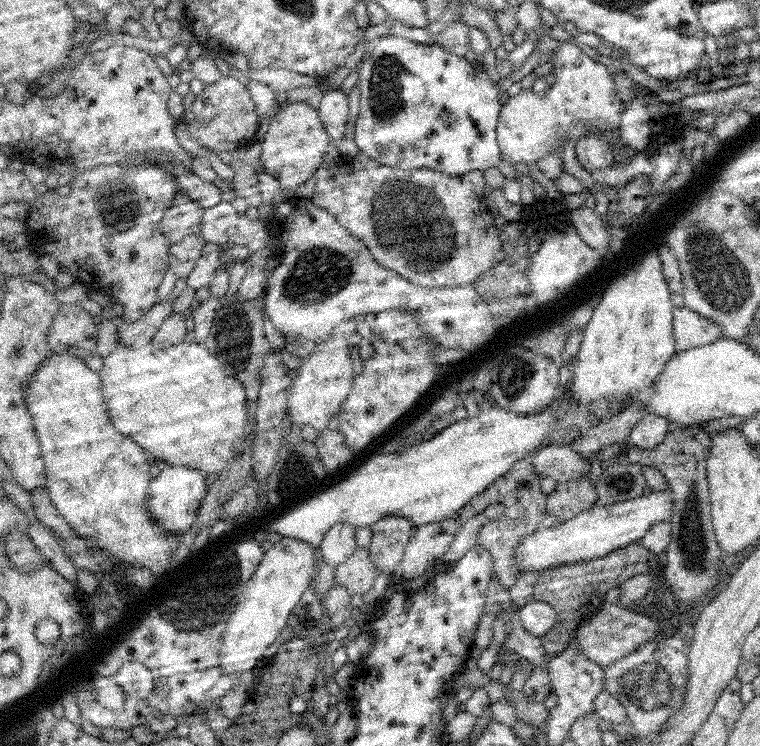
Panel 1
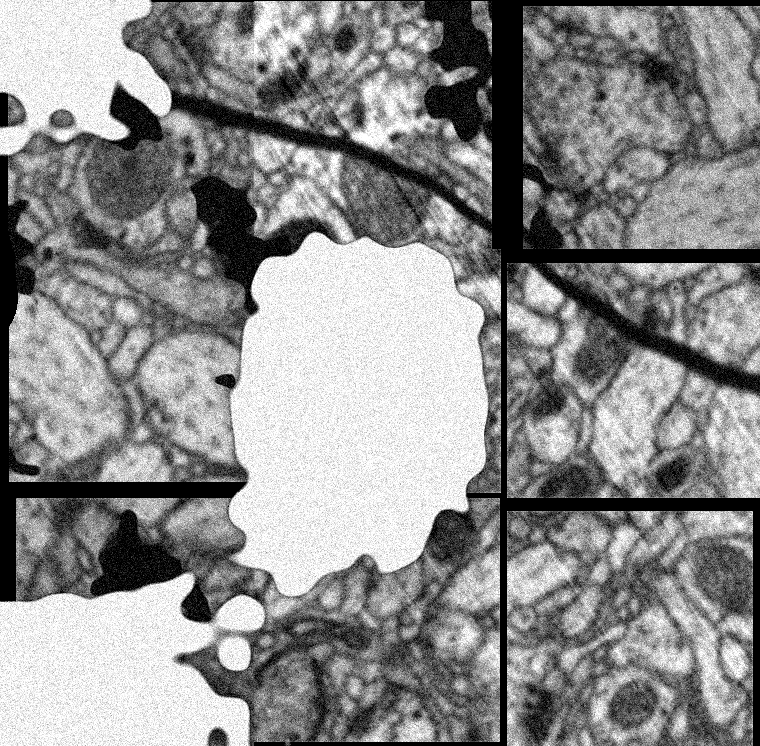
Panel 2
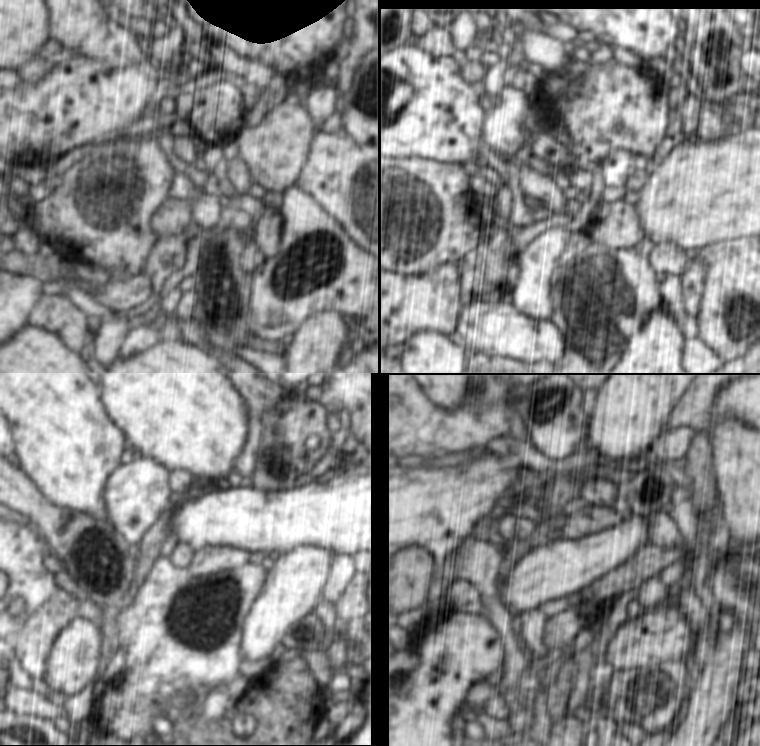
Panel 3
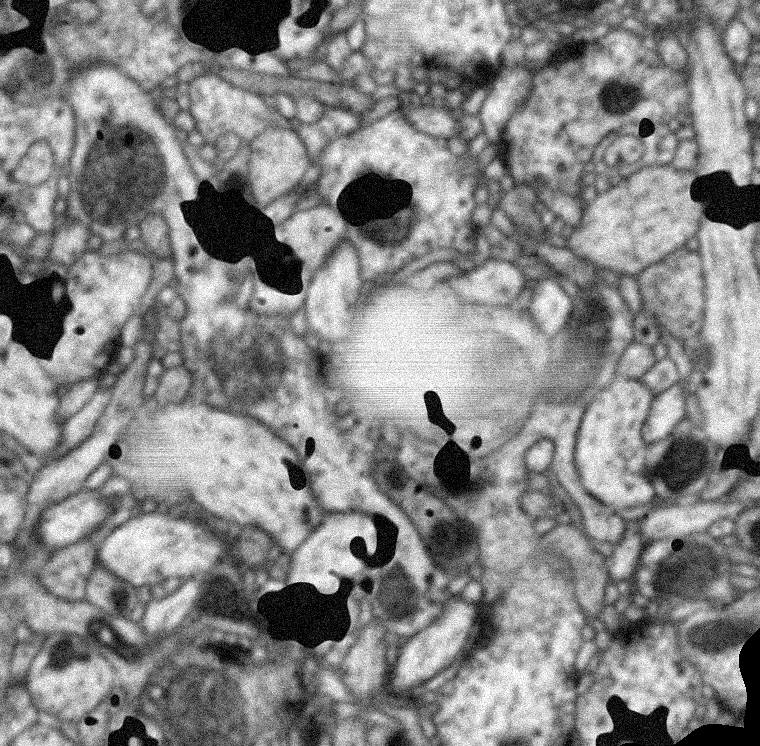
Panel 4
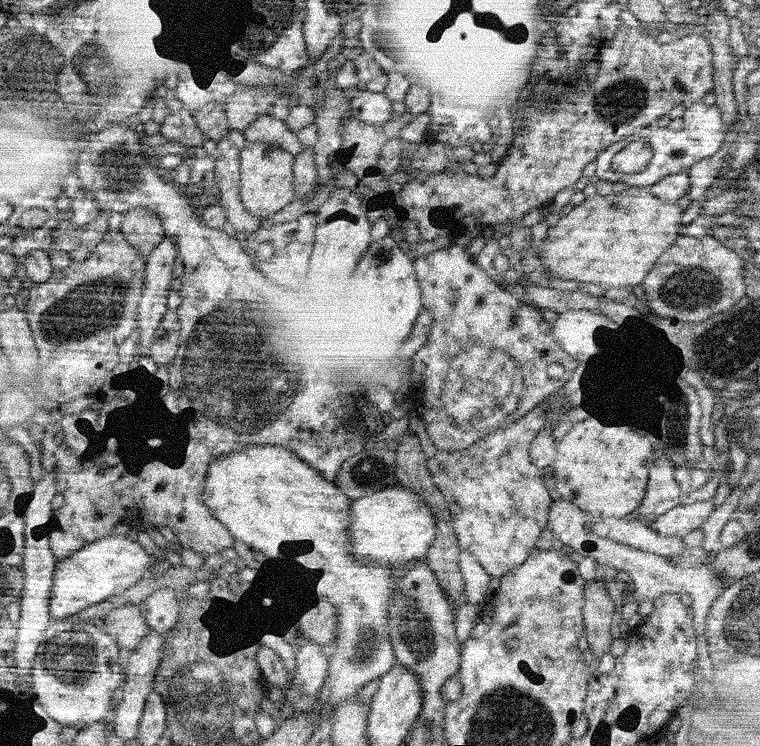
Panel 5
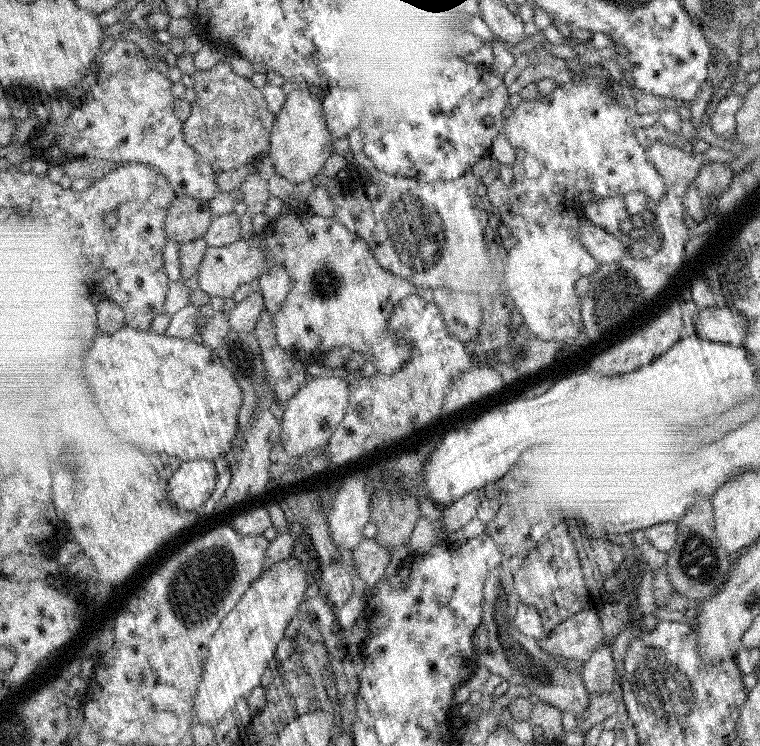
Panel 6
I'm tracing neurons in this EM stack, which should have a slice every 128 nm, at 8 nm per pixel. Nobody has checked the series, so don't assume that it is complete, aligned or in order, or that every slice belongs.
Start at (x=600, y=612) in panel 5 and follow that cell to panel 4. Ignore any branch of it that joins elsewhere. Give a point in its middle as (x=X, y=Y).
(x=567, y=543)

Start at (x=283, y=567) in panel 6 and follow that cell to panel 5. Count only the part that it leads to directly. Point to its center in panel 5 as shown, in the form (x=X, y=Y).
(x=394, y=526)

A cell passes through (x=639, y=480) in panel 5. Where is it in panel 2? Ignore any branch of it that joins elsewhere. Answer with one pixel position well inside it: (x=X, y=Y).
(x=626, y=415)

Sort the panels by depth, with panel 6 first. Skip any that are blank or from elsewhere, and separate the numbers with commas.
6, 1, 3, 2, 4, 5

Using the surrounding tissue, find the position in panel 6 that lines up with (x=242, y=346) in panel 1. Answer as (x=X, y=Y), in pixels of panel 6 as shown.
(x=245, y=355)

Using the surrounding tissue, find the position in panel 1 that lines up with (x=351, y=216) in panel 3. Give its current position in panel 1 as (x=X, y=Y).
(x=361, y=227)

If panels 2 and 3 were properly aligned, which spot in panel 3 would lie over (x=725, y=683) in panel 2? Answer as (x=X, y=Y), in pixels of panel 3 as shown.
(x=736, y=679)

